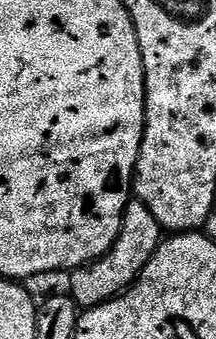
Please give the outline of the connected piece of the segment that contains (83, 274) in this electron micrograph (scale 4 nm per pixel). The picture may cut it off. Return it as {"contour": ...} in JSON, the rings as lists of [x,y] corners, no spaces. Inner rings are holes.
{"contour":[[[131,200],[126,206],[126,215],[122,218],[122,227],[112,248],[103,258],[79,266],[69,275],[69,293],[79,307],[89,308],[110,302],[127,290],[140,276],[140,272],[152,260],[156,248],[164,241],[162,225],[152,216],[152,212],[141,200]]]}

